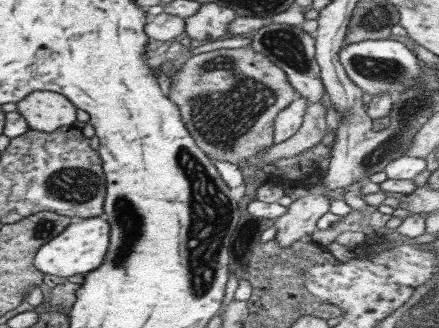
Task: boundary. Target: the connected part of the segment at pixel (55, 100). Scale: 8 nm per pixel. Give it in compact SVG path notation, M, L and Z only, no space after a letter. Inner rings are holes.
M34 91L16 103L16 111L26 120L28 130L53 132L76 122L75 106L54 91Z

